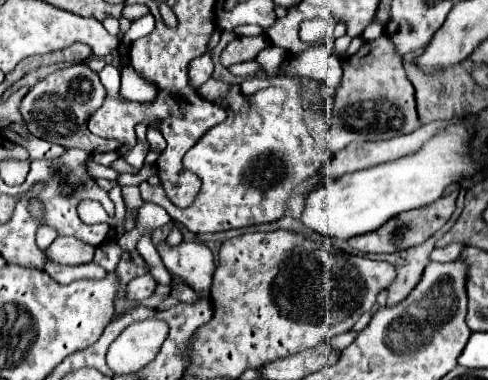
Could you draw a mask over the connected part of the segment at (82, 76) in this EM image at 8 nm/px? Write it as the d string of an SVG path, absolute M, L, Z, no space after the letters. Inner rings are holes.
M78 63L72 67L58 69L40 83L36 83L22 99L20 113L32 135L58 143L62 147L78 147L94 155L94 153L118 151L120 147L118 141L96 137L86 127L88 113L94 113L102 103L104 103L104 87L98 79L98 73L92 71L86 63Z

